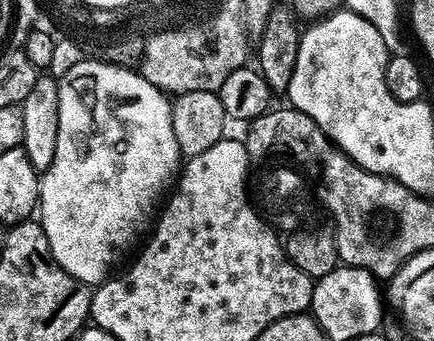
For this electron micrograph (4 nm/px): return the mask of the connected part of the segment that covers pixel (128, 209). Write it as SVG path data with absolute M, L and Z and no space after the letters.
M84 58L77 65L71 67L67 74L59 80L59 138L55 142L55 158L51 158L51 166L40 177L41 198L39 201L39 222L45 231L47 242L51 246L51 254L55 262L67 274L71 274L79 282L90 286L96 286L110 279L113 267L124 258L129 247L136 242L141 231L150 224L158 211L159 205L153 201L153 196L157 196L157 188L153 184L141 184L145 176L141 176L141 168L149 168L149 164L165 164L165 168L157 168L157 176L149 176L149 180L165 180L165 176L176 177L179 172L179 165L183 157L179 146L175 142L175 130L171 130L171 110L173 105L170 97L161 89L156 88L147 78L141 75L140 71L129 66L120 64L105 63L100 58Z

